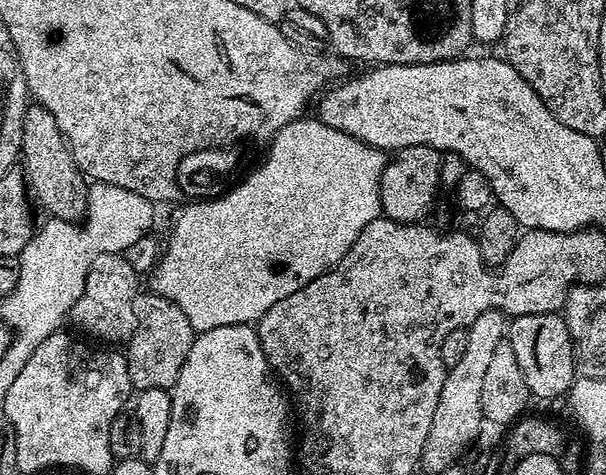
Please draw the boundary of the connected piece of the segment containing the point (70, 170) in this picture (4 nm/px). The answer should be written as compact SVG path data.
M35 103L29 104L24 113L20 157L22 172L35 204L39 208L41 205L48 212L49 218L73 223L83 222L84 216L88 213L89 182L80 172L78 163L74 163L74 155L62 131L58 131L58 123L54 123L52 116Z

